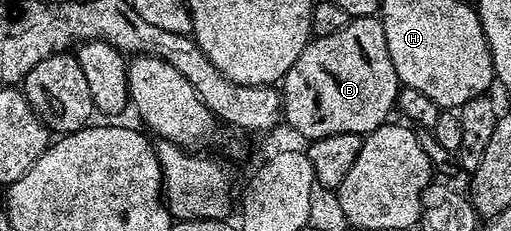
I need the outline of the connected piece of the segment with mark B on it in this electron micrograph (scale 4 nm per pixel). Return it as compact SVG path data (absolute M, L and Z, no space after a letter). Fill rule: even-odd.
M378 17L351 18L341 32L333 36L312 37L307 47L297 56L293 68L283 77L281 93L283 96L282 121L288 122L306 140L337 136L338 134L358 134L366 136L384 125L396 109L395 101L401 83L393 60L389 60L389 44L385 44L385 28Z

